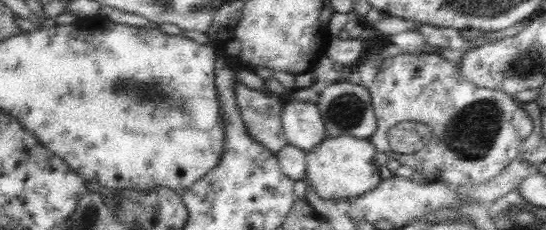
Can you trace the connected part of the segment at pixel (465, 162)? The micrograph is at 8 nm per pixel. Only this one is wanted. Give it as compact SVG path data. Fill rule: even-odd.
M440 54L396 55L384 59L382 69L369 87L378 129L370 138L376 152L384 153L389 159L396 159L400 165L409 165L413 171L425 175L429 181L447 183L455 188L489 180L500 173L514 158L518 158L522 139L512 125L514 112L520 107L515 96L500 90L482 88L471 83L456 64L443 59ZM416 121L432 129L432 139L423 149L408 155L396 153L389 145L388 133L397 123Z

